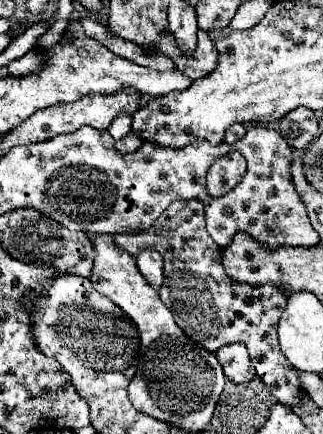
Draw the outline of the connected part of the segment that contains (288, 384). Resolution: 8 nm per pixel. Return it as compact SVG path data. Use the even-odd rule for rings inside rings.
M173 201L171 207L165 211L165 215L159 217L149 231L137 233L137 235L115 235L115 241L125 251L129 251L133 257L145 249L155 249L163 255L163 259L165 259L165 269L163 269L165 281L163 281L163 287L159 289L159 297L169 307L169 311L173 313L177 325L197 345L201 345L209 353L217 353L223 345L229 345L235 341L247 345L249 357L257 369L257 375L269 387L269 391L277 397L277 401L283 405L289 405L289 407L299 405L301 393L303 393L301 381L295 375L297 373L295 367L287 361L287 357L283 357L283 353L279 349L279 341L277 341L277 323L279 323L279 317L287 305L287 295L281 293L271 283L247 285L247 283L231 281L231 277L227 277L227 273L221 265L221 249L211 241L211 237L205 229L205 209L203 209L201 201Z

